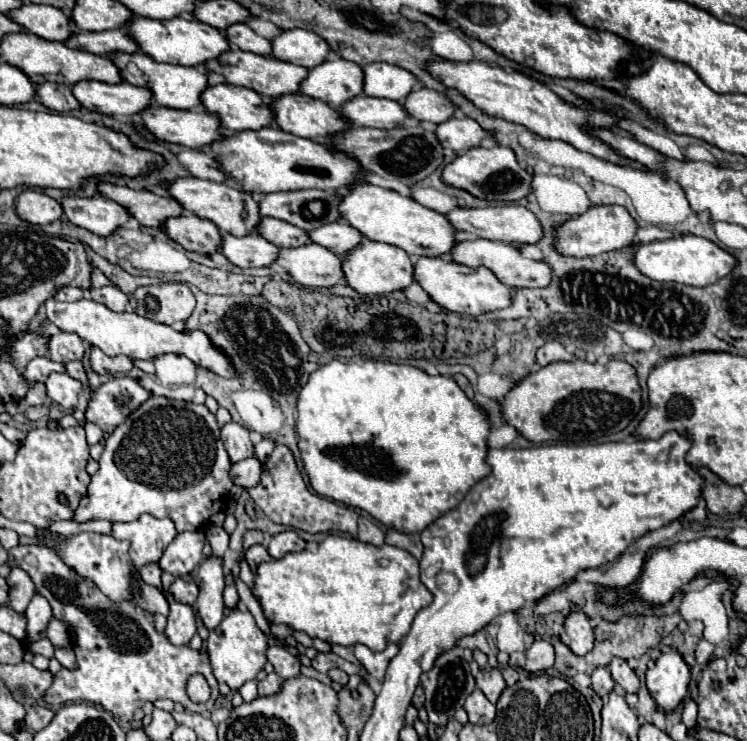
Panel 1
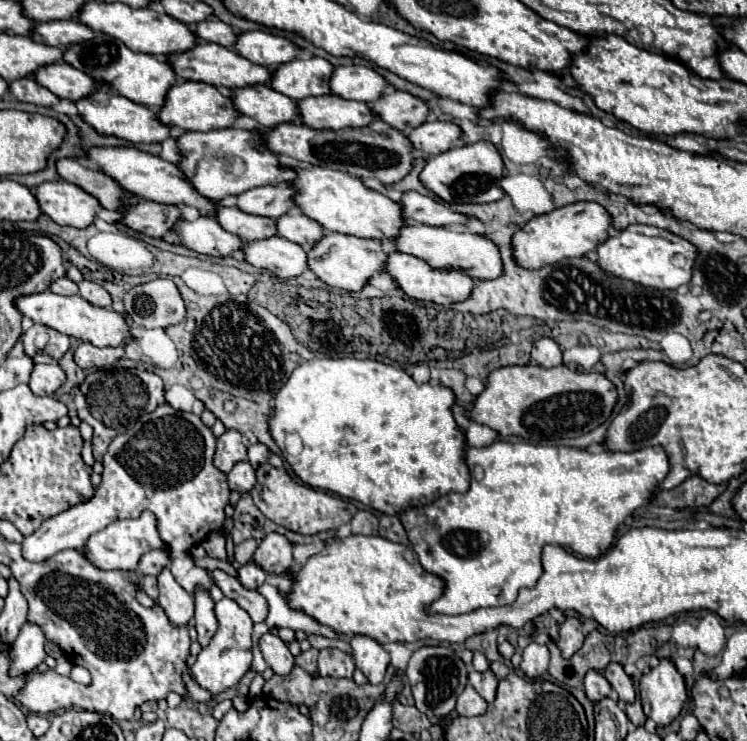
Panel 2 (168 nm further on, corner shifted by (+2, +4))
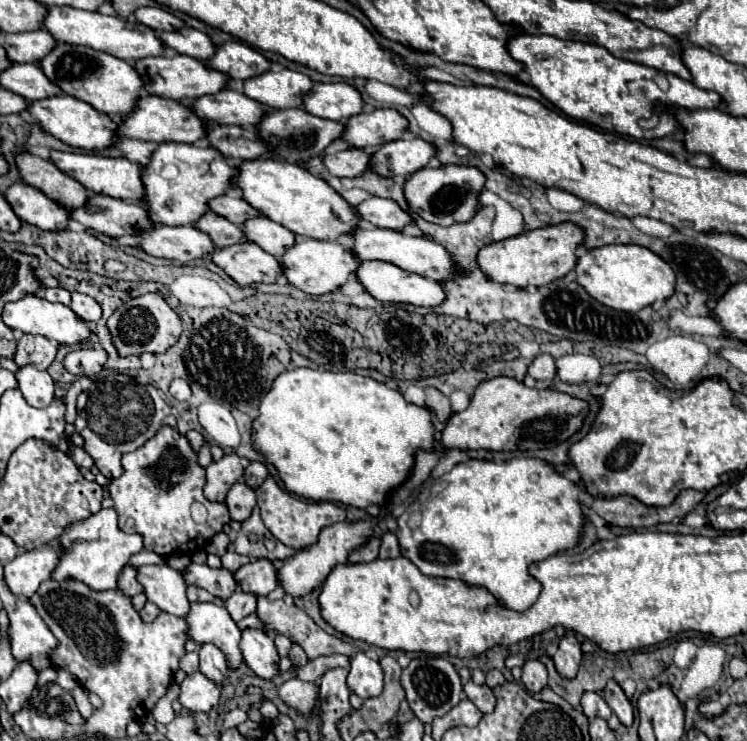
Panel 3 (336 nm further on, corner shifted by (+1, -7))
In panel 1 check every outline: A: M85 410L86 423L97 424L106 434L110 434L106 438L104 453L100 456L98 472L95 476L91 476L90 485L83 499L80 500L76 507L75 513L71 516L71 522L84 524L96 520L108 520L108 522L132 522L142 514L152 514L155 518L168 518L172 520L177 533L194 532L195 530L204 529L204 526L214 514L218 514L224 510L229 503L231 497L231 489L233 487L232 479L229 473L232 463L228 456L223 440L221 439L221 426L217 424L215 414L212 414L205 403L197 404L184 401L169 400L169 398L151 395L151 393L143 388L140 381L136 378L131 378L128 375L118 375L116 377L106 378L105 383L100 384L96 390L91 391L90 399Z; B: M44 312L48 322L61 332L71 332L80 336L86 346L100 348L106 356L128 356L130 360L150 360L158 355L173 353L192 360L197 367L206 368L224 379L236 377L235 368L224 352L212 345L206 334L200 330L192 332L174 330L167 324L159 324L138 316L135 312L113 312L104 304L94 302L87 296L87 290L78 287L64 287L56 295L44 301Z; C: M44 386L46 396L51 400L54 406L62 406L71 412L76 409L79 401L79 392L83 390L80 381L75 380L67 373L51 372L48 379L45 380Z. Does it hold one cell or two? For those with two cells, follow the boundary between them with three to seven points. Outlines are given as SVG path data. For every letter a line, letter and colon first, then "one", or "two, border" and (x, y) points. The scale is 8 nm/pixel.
A: two, border (151, 396), (129, 416), (110, 434)
B: two, border (86, 295), (73, 301), (61, 301), (52, 297)
C: one

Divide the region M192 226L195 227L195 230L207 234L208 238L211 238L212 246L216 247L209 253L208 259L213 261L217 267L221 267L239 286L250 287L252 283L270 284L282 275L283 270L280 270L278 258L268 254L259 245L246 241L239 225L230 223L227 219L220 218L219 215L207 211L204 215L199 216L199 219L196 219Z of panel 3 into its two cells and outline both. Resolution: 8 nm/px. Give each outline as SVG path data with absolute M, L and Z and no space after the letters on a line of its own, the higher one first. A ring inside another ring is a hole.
M211 211L199 216L192 226L195 227L195 230L207 234L208 238L211 238L212 246L219 249L245 241L243 230L240 230L239 225L230 223L227 219L212 214Z
M246 240L230 247L215 248L208 259L241 287L250 287L252 283L270 284L283 273L278 258Z

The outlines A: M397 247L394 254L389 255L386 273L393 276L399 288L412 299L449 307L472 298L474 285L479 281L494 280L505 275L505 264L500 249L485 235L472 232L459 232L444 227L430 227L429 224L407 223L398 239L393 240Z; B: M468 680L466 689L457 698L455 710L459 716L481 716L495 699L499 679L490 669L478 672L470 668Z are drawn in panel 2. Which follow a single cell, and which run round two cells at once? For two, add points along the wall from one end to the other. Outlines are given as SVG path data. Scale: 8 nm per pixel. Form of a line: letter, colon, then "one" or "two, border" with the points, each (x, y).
A: two, border (397, 251), (421, 257), (436, 268), (459, 269), (472, 276), (476, 281)
B: two, border (469, 682), (478, 693), (488, 703)

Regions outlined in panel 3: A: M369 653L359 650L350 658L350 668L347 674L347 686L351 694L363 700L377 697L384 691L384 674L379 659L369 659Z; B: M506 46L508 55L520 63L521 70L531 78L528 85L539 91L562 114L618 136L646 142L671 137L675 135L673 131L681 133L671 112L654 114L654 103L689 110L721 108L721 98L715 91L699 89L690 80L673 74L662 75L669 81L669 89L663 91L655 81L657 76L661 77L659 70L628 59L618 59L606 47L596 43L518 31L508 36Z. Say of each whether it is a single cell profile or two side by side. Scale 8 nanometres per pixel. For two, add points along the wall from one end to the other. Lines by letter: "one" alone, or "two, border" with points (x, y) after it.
A: one
B: one

